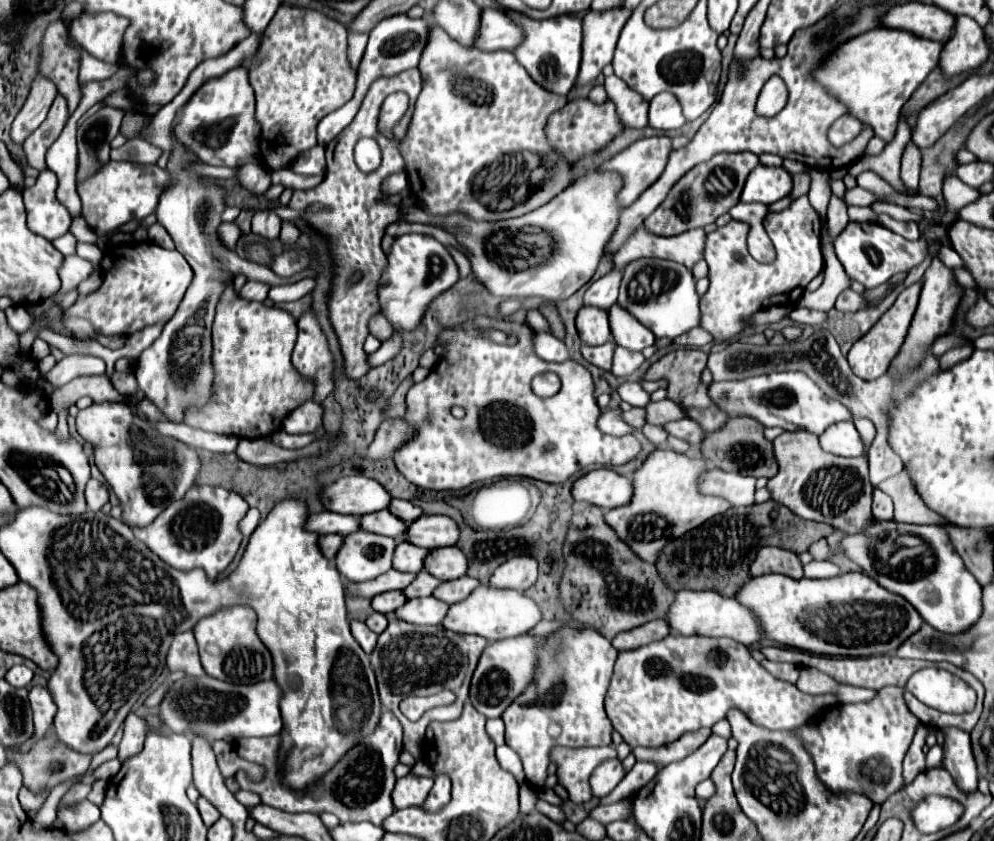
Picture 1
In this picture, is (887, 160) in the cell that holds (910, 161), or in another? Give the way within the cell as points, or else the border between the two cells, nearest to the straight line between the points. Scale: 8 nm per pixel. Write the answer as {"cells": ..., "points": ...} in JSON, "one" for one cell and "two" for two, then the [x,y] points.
{"cells":"two","points":[[907,194],[908,188],[901,180],[900,169],[903,150],[908,141],[911,141]]}

